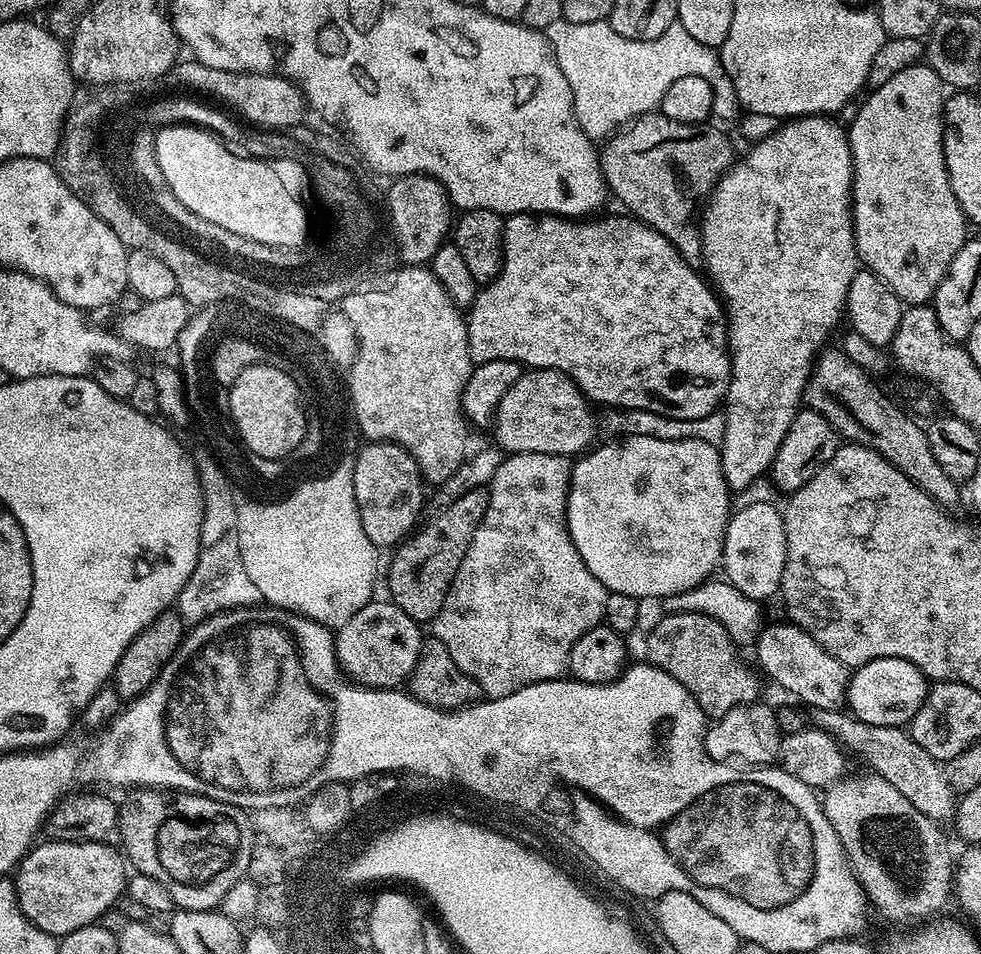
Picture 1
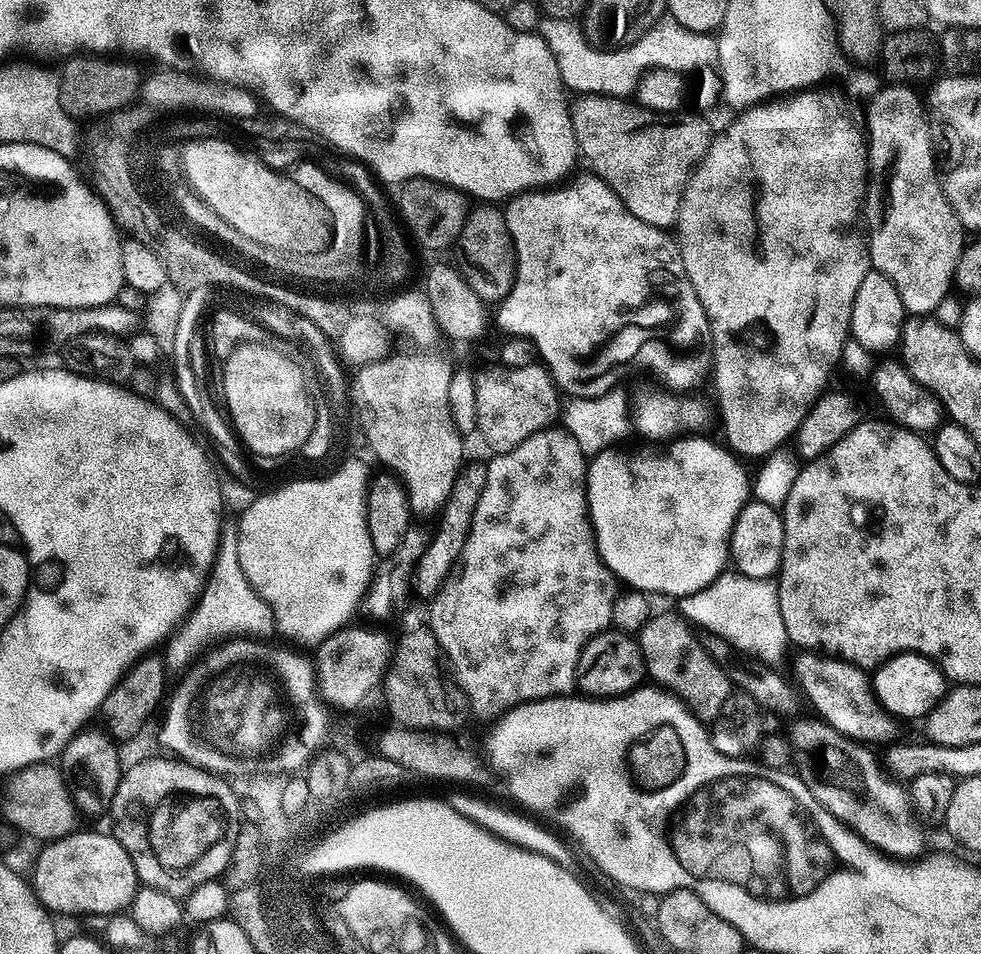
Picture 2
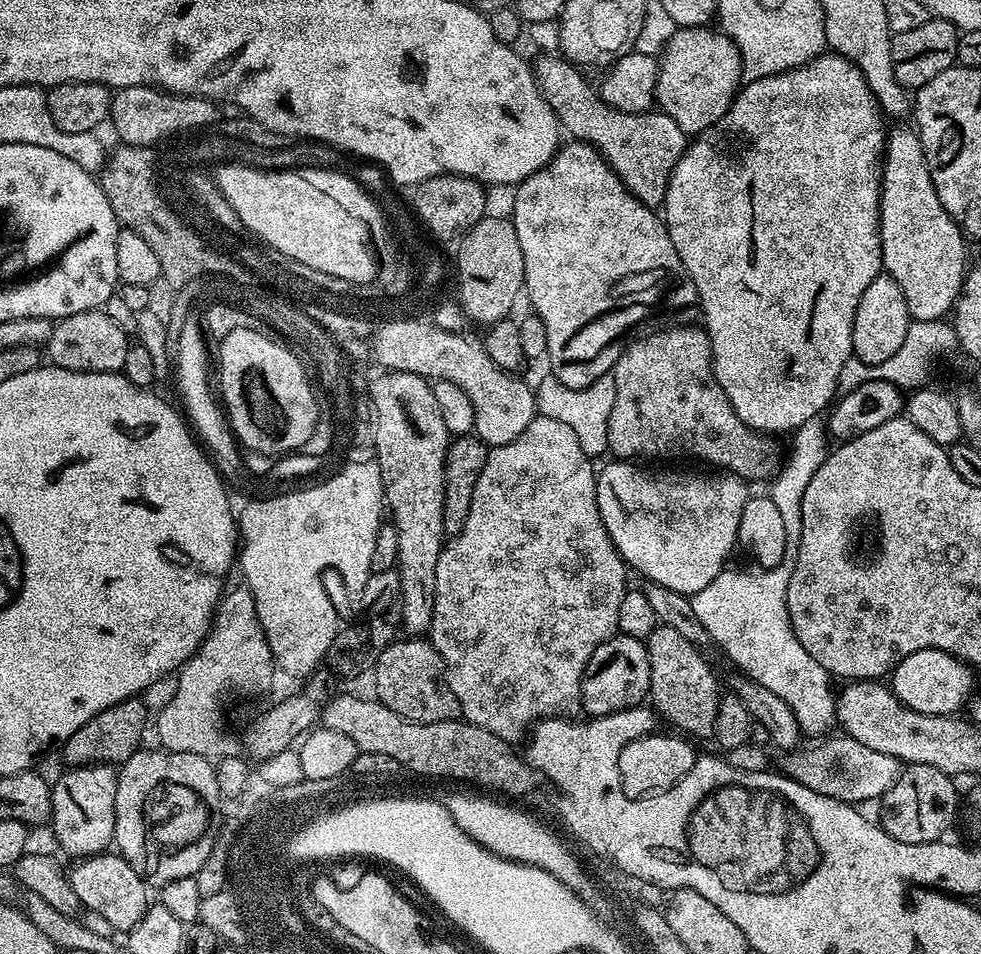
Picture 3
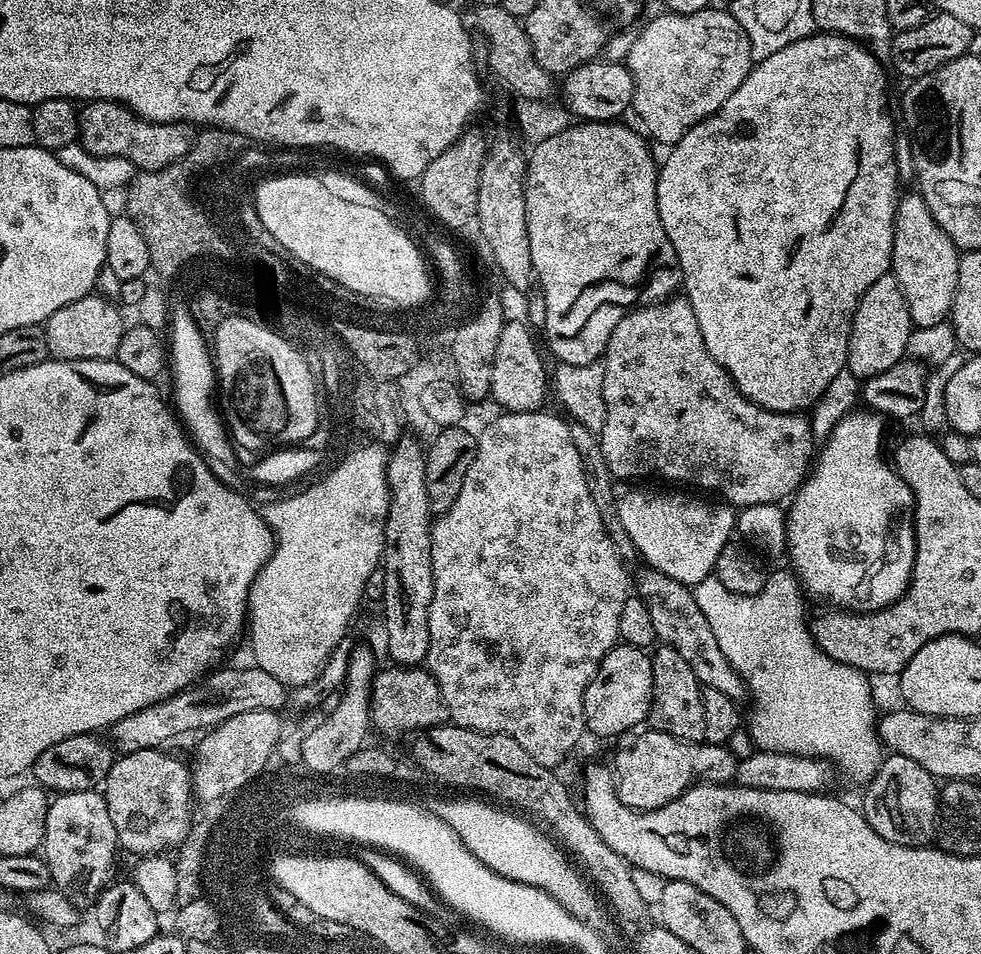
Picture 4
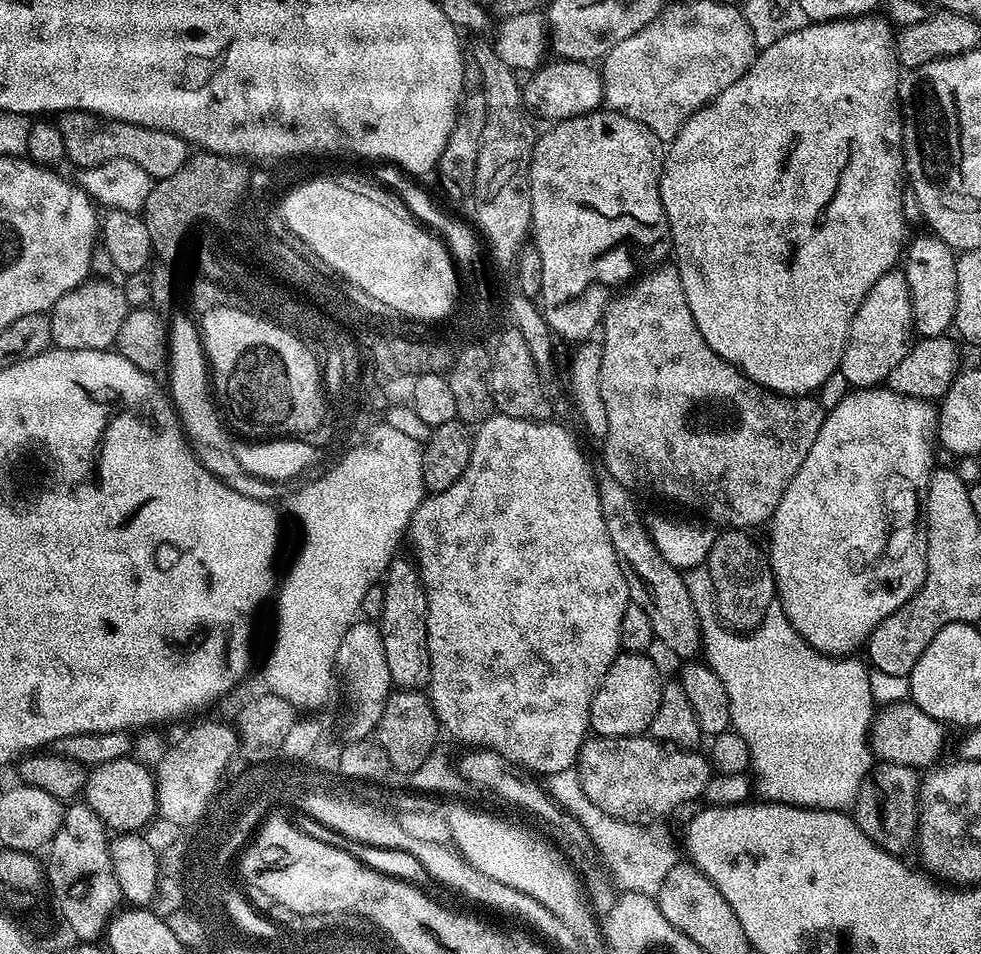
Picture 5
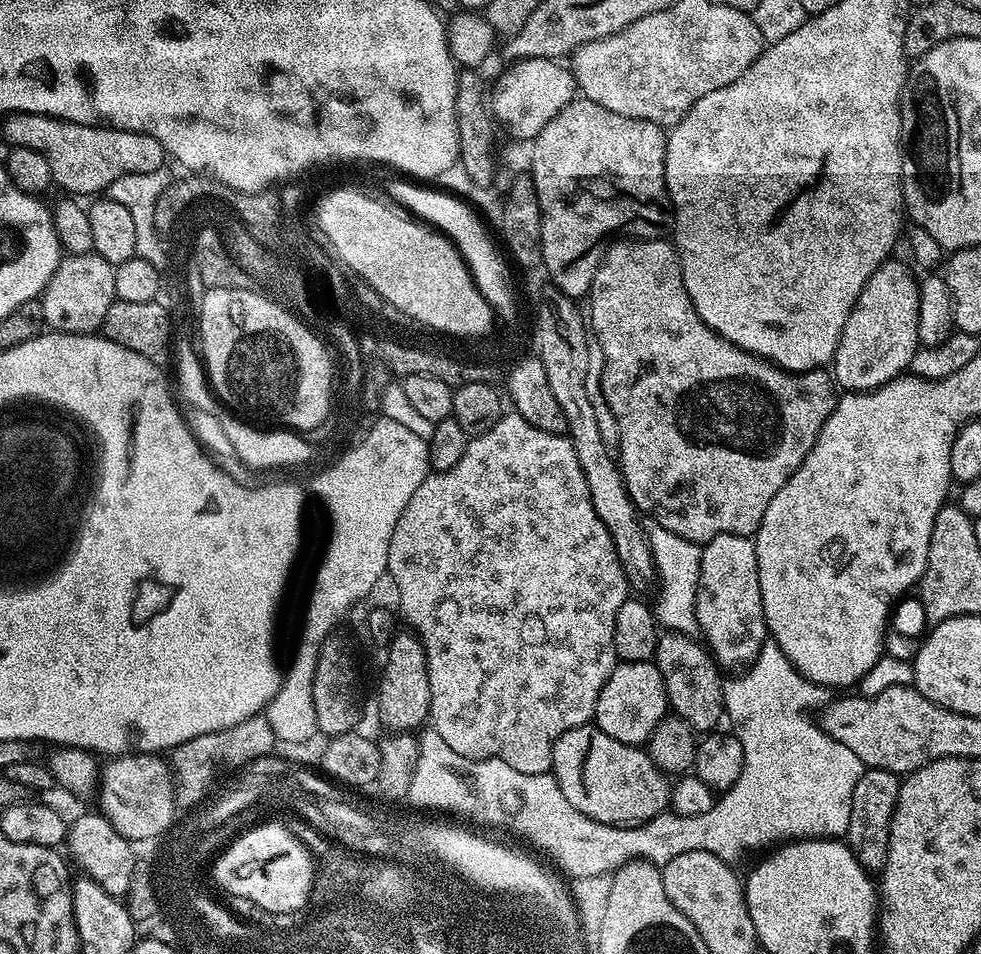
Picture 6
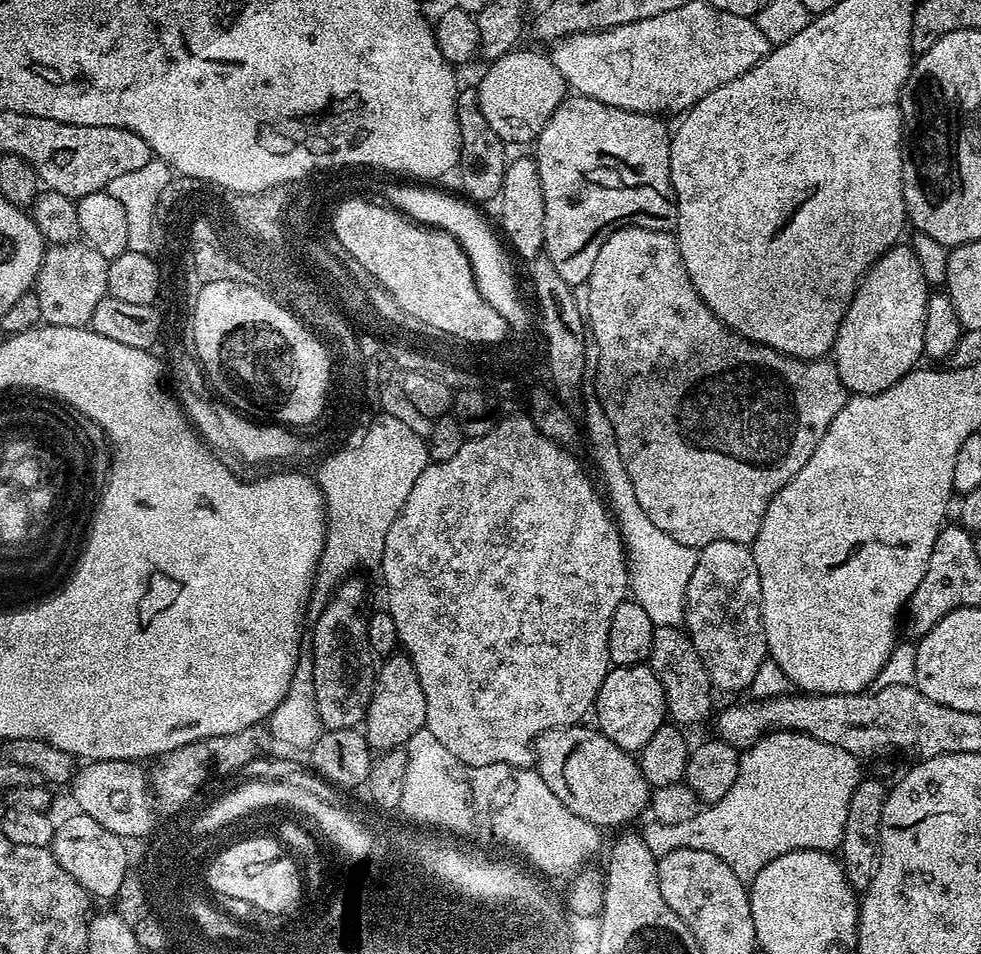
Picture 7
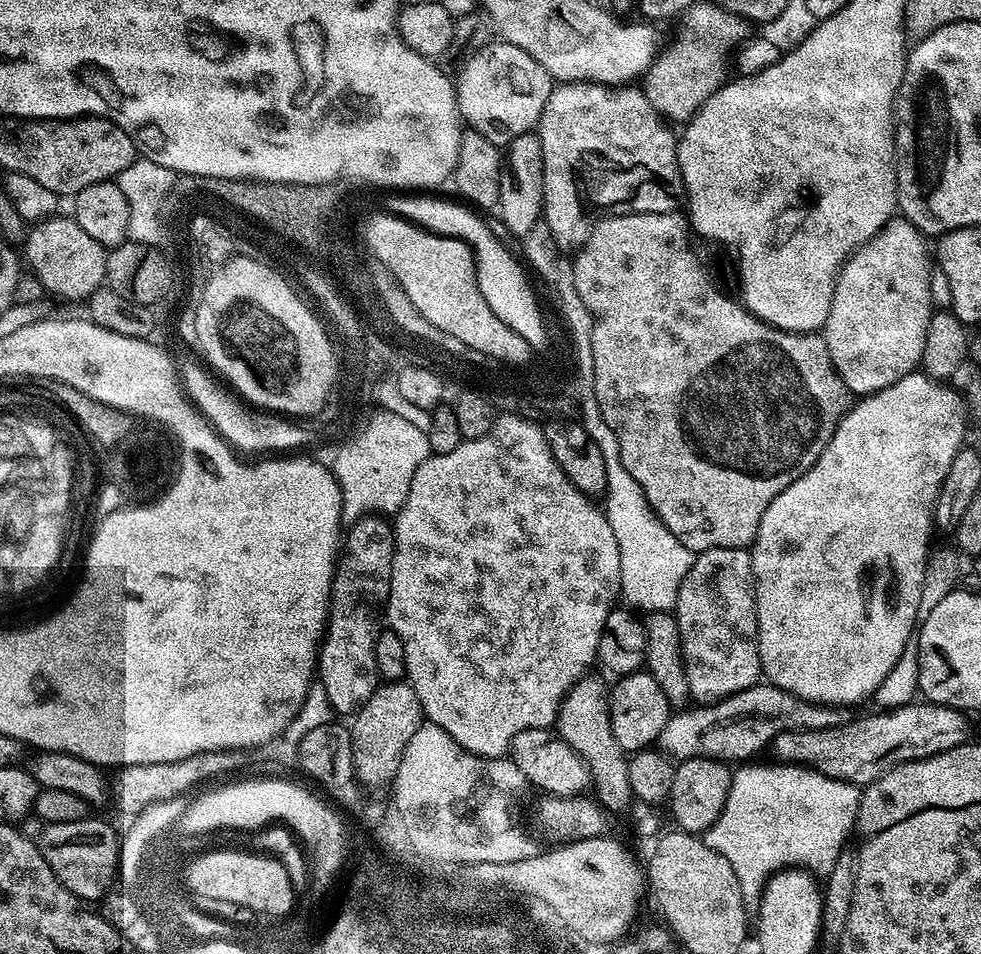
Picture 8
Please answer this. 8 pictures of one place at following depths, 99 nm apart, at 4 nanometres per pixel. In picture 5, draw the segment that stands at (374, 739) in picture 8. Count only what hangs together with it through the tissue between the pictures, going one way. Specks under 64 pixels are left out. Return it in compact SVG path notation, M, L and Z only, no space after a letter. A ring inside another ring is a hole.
M393 559L388 565L386 579L383 581L384 605L378 621L382 634L382 646L386 650L386 666L390 666L390 678L397 689L423 689L430 679L430 650L428 649L428 603L424 593L424 584L413 561Z

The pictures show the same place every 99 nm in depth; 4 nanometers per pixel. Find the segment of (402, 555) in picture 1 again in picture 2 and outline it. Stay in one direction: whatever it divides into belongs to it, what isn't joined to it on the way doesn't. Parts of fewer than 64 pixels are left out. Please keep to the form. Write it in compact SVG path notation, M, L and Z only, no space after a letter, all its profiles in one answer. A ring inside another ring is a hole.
M483 463L472 464L461 468L458 478L454 482L454 486L450 490L448 500L445 501L442 511L439 513L438 521L440 525L437 526L436 532L431 533L428 548L422 554L422 558L418 558L416 568L412 571L412 587L411 591L416 592L425 598L431 598L436 595L436 591L444 585L446 578L450 574L450 570L455 566L456 560L462 554L462 546L466 546L466 538L470 534L470 522L474 518L474 508L478 506L478 498L482 498L482 488L486 486L486 467Z

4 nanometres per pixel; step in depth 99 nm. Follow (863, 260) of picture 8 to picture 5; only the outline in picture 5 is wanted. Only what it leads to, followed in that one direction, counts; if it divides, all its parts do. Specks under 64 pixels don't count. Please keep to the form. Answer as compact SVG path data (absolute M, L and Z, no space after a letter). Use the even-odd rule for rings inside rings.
M903 271L882 274L866 294L862 306L856 311L848 331L848 341L840 359L839 371L853 389L874 388L887 381L890 370L902 362L914 340L910 286Z

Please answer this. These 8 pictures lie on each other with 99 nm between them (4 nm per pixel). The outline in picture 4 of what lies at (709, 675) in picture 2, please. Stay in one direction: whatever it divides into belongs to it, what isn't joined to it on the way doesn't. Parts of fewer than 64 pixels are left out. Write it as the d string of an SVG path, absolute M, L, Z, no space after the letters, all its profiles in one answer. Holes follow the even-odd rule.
M660 646L651 653L651 657L654 686L647 719L651 731L670 734L679 740L688 740L691 744L701 743L706 734L706 714L702 714L702 685L699 678L694 670L690 670L690 666L686 666L678 650Z

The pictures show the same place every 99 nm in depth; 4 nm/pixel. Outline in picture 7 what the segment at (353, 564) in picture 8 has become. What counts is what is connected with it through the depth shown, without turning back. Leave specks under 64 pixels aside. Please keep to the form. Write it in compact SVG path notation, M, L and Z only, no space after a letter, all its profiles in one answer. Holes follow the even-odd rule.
M345 578L339 593L323 605L312 628L312 676L310 683L316 699L316 712L327 730L360 728L376 688L378 664L368 647L368 622L364 612L364 584Z

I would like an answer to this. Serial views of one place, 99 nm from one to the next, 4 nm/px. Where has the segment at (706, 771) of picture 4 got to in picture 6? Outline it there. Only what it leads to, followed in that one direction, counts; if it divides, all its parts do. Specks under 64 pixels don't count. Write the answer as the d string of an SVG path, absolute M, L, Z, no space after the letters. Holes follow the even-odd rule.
M595 723L566 730L554 742L551 775L556 777L570 806L594 822L636 828L669 807L672 787L669 777L648 757L643 747L610 738Z

